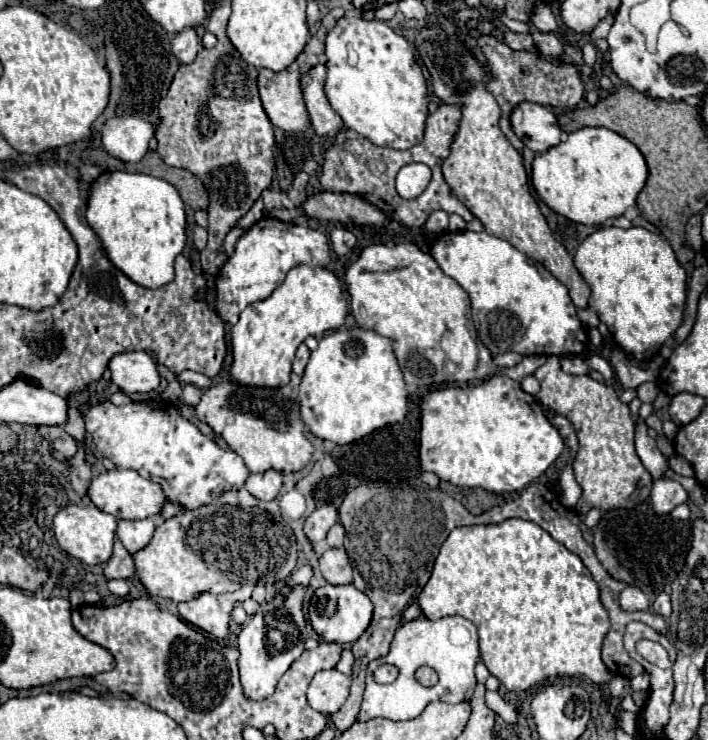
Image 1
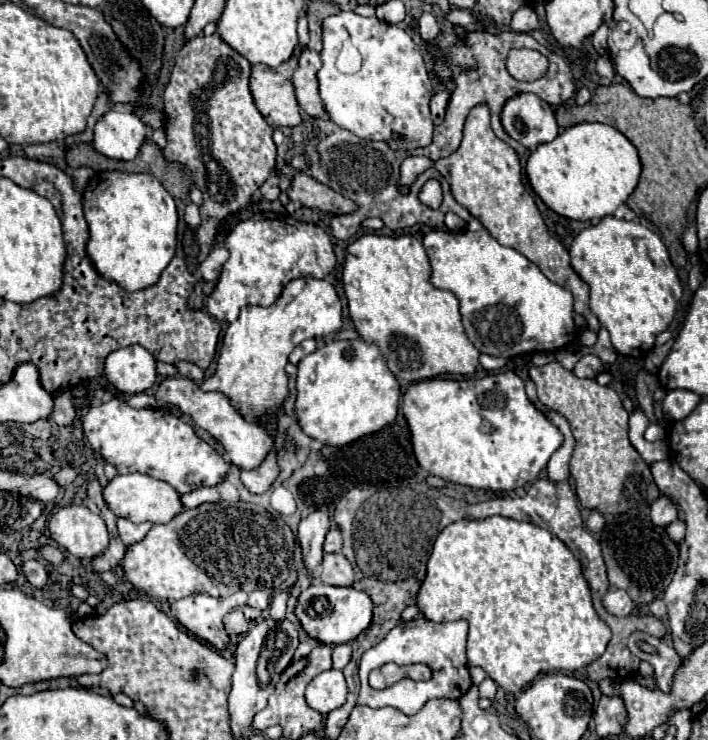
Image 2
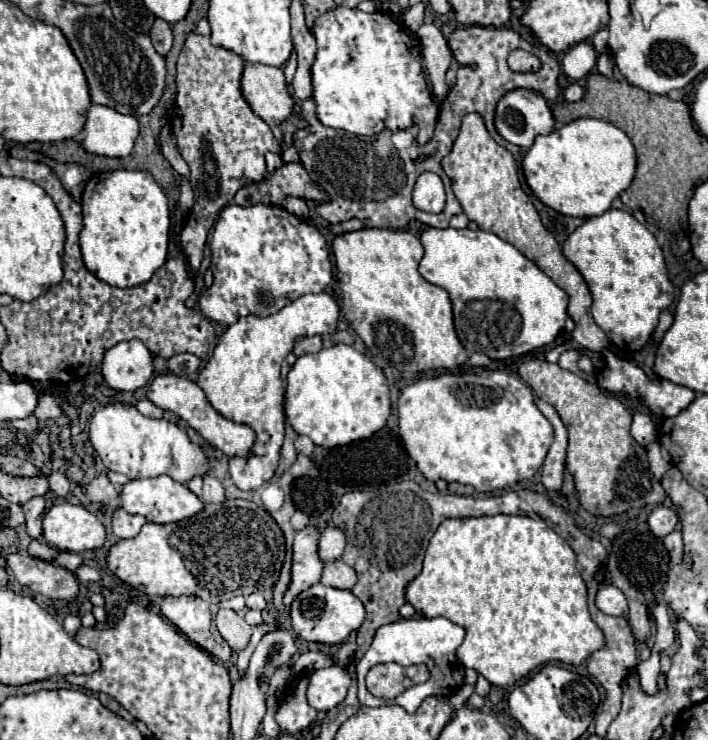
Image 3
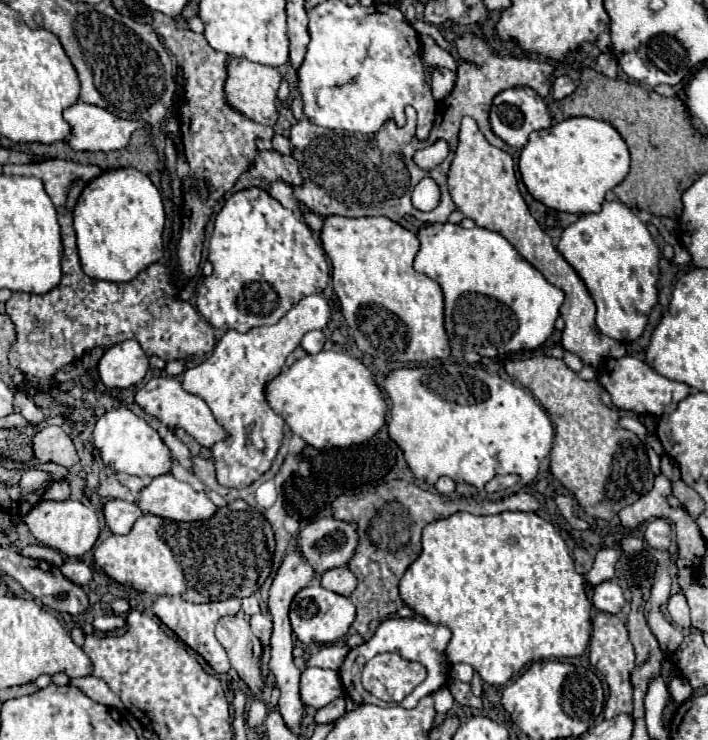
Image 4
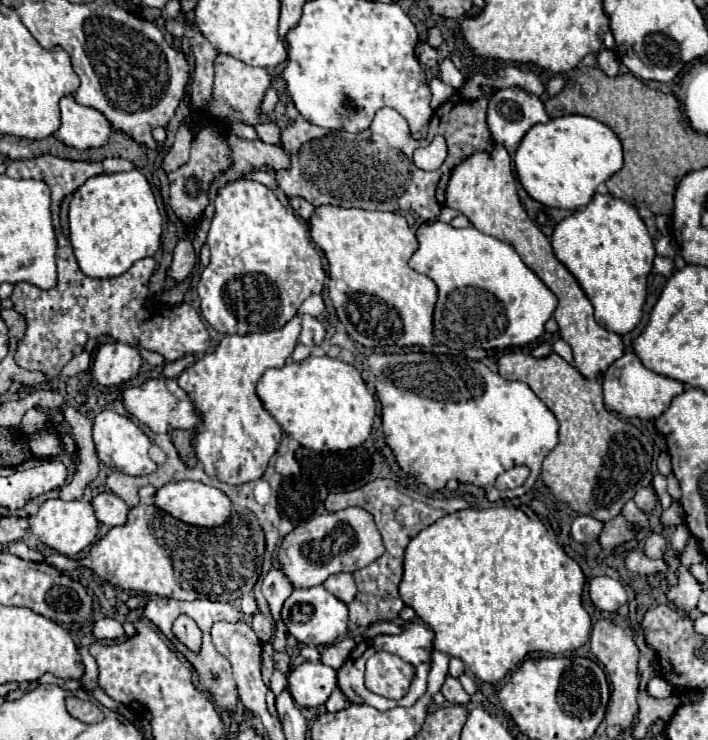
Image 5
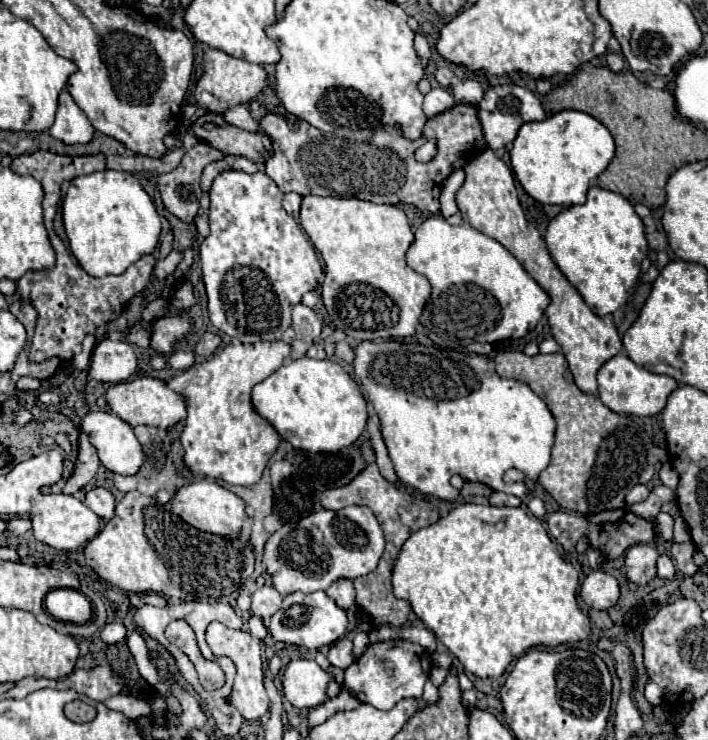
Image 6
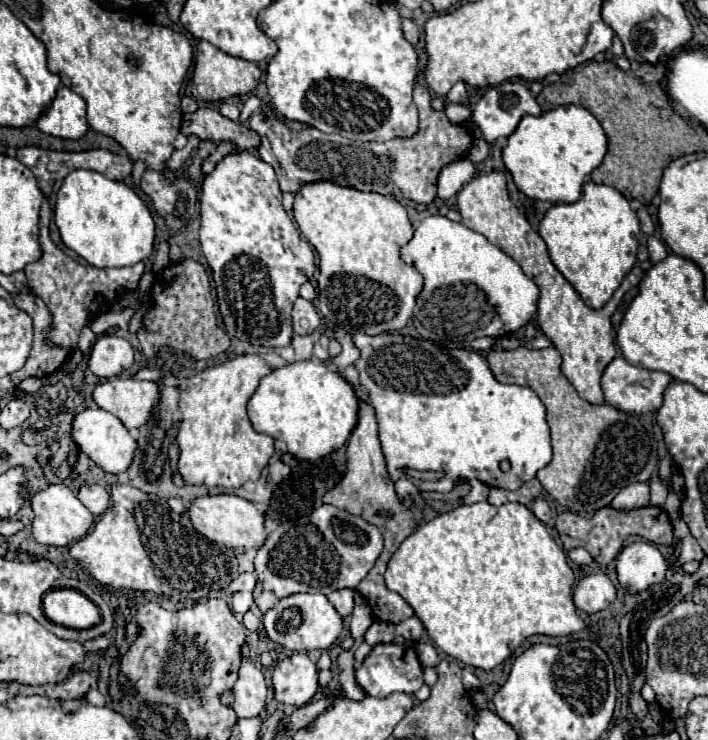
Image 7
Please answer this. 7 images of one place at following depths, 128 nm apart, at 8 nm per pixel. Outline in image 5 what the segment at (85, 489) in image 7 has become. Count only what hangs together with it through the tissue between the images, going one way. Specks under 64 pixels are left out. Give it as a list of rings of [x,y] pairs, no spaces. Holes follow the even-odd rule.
[[[102,492],[102,494],[94,496],[92,508],[96,512],[96,518],[110,528],[124,526],[128,520],[128,512],[130,512],[130,506],[112,492]]]

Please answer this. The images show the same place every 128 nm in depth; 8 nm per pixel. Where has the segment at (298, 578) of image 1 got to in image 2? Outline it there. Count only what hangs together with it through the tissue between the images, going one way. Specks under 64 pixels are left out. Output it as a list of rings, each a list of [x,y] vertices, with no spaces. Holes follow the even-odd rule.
[[[282,588],[280,592],[274,594],[272,602],[270,602],[270,616],[274,620],[282,620],[286,614],[286,602],[290,598],[290,588]]]

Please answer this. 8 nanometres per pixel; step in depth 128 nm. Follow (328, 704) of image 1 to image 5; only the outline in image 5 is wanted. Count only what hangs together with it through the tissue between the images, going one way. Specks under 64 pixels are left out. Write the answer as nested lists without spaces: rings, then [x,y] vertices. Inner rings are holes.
[[[304,662],[290,674],[290,694],[298,706],[318,708],[322,706],[336,684],[336,670],[322,662]]]

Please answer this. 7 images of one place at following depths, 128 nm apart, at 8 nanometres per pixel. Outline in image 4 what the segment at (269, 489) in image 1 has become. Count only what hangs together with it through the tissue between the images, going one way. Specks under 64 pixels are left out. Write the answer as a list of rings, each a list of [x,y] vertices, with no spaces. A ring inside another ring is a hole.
[[[322,294],[306,296],[272,326],[258,326],[244,334],[238,330],[228,330],[216,344],[210,358],[184,372],[184,390],[200,396],[210,406],[216,422],[230,434],[228,440],[212,446],[216,478],[222,486],[250,486],[266,470],[270,470],[282,444],[284,420],[270,408],[266,400],[266,386],[282,372],[286,356],[298,348],[302,336],[308,330],[322,330],[328,322],[328,300]]]

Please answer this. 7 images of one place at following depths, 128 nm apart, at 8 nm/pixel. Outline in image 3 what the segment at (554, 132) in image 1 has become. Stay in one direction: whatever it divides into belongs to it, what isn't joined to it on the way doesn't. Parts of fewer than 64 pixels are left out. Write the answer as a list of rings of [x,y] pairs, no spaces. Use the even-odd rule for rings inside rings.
[[[532,90],[506,92],[496,108],[496,130],[520,148],[530,148],[536,136],[552,132],[554,126],[556,122],[544,96]]]

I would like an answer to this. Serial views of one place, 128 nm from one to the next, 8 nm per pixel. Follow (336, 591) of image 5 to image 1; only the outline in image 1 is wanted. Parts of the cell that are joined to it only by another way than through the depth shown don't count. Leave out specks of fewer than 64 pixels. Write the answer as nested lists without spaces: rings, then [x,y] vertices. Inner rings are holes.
[[[328,548],[320,556],[320,572],[330,584],[350,584],[352,566],[344,548]]]

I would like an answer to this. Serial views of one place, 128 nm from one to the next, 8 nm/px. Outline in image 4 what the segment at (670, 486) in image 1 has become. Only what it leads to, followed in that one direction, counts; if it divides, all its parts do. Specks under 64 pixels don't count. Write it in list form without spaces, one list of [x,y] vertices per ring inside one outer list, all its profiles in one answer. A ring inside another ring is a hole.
[[[654,518],[654,520],[648,522],[644,538],[646,538],[646,542],[652,548],[656,548],[656,550],[668,550],[668,546],[670,546],[670,534],[672,534],[670,522],[664,520],[664,518]]]

